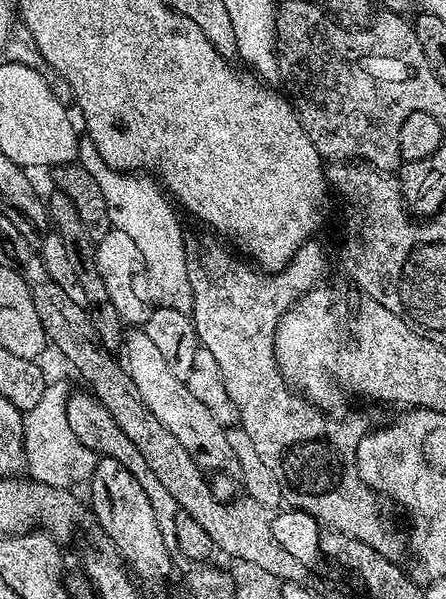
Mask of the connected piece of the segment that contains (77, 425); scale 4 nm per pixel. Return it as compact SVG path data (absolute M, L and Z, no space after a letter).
M89 391L82 392L70 392L66 403L67 423L70 425L76 440L80 444L85 444L87 448L94 449L97 455L104 455L123 463L123 467L127 467L127 471L131 471L131 475L135 475L139 487L143 487L143 491L147 491L147 499L151 499L151 511L155 511L155 521L159 523L159 529L163 531L163 543L167 543L167 547L171 551L176 550L175 523L179 516L179 508L175 499L167 491L167 488L159 483L155 471L147 467L147 462L139 453L138 448L135 447L135 443L131 439L127 439L127 435L120 430L119 423L111 417L111 412L107 411L99 398L93 396Z

